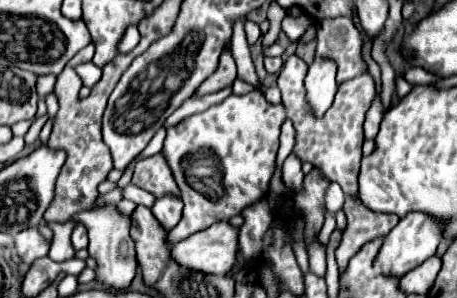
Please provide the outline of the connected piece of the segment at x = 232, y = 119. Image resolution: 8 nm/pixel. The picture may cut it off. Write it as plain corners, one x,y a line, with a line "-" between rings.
260,90
236,96
230,94
222,104
208,108
202,114
192,114
174,128
168,128
164,140
164,158
182,192
184,212
174,230
168,232
166,242
176,244
190,234
212,226
220,220
230,220
246,204
260,200
274,172
280,126
286,118
284,106
266,102

